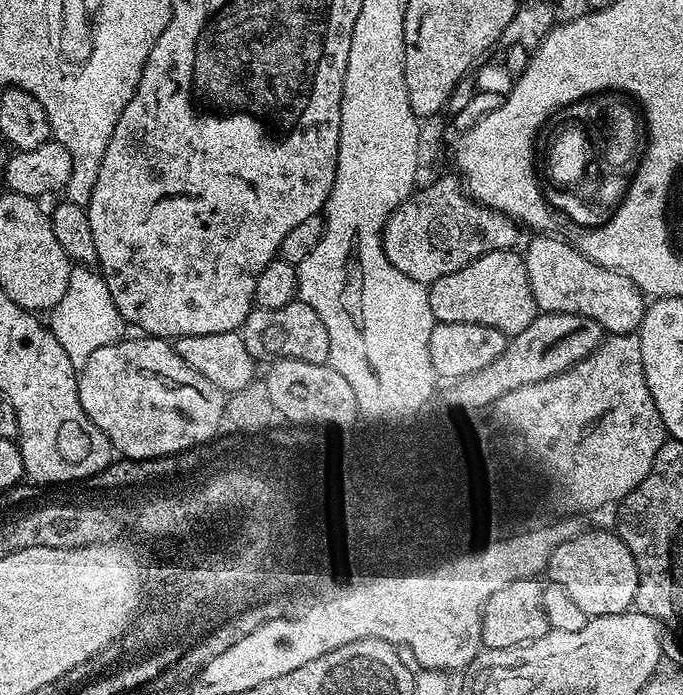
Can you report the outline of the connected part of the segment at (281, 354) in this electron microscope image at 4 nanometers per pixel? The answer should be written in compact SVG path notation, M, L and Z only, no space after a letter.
M298 298L286 306L278 306L278 310L253 307L238 331L242 342L246 342L246 350L257 362L297 360L315 364L328 363L330 338L326 334L326 325L323 324L322 318L318 318L315 310L310 310L310 306L306 306L306 302Z

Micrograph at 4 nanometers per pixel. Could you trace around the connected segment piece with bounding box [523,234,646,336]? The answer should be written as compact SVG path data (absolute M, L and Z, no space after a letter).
M552 234L533 235L536 237L529 242L528 252L523 253L537 309L541 313L565 312L594 318L605 333L614 336L635 333L646 307L646 297L640 287L630 282L626 274L618 274L618 270L610 270L585 256L575 243L567 244L548 235Z

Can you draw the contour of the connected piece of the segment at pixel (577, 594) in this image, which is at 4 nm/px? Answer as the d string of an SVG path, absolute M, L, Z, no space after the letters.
M581 530L574 538L559 544L550 554L546 576L551 583L562 586L570 598L589 618L606 614L622 614L636 603L638 566L630 550L615 531Z

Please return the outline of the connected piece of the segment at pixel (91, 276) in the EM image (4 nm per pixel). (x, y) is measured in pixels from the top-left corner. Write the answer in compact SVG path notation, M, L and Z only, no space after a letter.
M88 266L73 267L66 294L62 294L62 300L52 307L51 316L50 327L54 338L58 338L58 346L66 350L66 358L70 358L77 370L83 368L94 350L102 350L102 346L110 346L126 336L126 321L118 306L114 306L114 298L110 298L104 277Z

